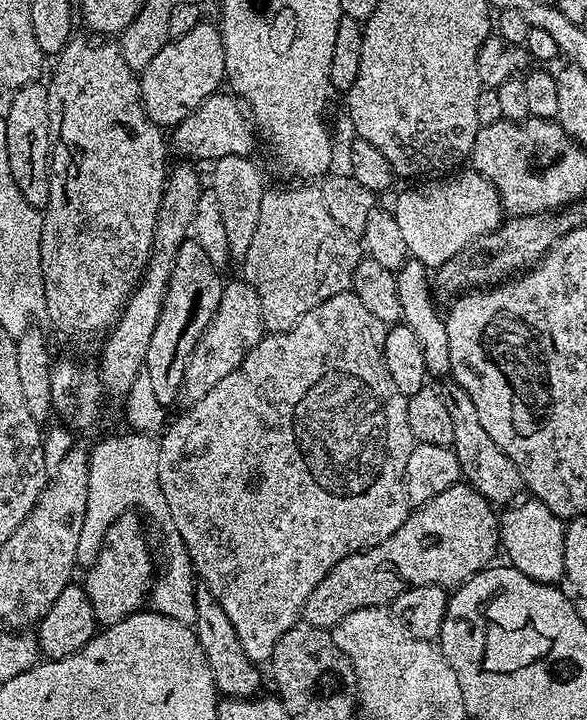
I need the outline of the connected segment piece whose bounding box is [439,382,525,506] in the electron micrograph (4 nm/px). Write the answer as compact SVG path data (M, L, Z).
M448 382L445 388L441 387L439 394L454 422L454 442L451 449L458 458L460 476L489 504L511 505L525 491L524 479L520 477L514 462L510 462L510 458L506 458L504 451L496 445L494 438L490 438L490 434L482 430L482 421L478 419L478 410L474 410L474 402L470 402L470 394L466 394L466 390L462 390L455 382Z

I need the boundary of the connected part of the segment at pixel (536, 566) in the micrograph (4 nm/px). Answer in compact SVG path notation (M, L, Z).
M521 499L499 513L503 555L505 552L508 555L507 563L522 574L526 574L526 578L538 584L559 585L564 579L565 521L555 516L541 500L527 499Z

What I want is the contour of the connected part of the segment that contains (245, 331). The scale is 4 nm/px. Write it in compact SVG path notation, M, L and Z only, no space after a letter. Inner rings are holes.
M243 278L223 285L220 300L214 305L212 318L206 330L198 338L186 362L186 374L182 389L183 399L188 402L201 400L226 374L230 374L244 361L248 351L265 335L264 315L256 289Z

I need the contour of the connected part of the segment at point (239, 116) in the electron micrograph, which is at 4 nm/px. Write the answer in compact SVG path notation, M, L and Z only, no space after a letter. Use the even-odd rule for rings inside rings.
M217 94L206 98L191 114L182 118L179 124L171 129L170 144L175 155L177 152L180 158L187 158L192 162L197 162L196 160L215 162L228 155L244 157L253 155L252 147L258 144L257 133L246 119L241 101L235 95L227 95Z

